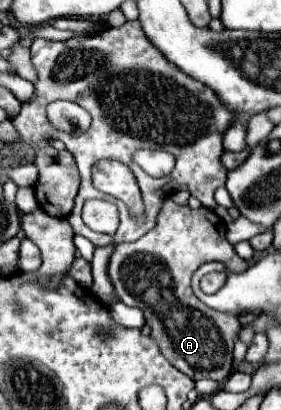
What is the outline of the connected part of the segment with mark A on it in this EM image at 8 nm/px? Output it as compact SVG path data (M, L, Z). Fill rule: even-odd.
M166 198L156 226L140 240L114 246L108 262L108 276L120 302L138 306L144 312L150 336L158 342L162 354L180 372L194 382L202 378L226 380L232 368L234 340L240 332L240 322L234 314L224 314L202 304L192 288L192 274L204 262L220 261L228 272L243 272L248 263L234 252L234 246L226 240L226 224L210 208L192 210L180 206L172 198Z

